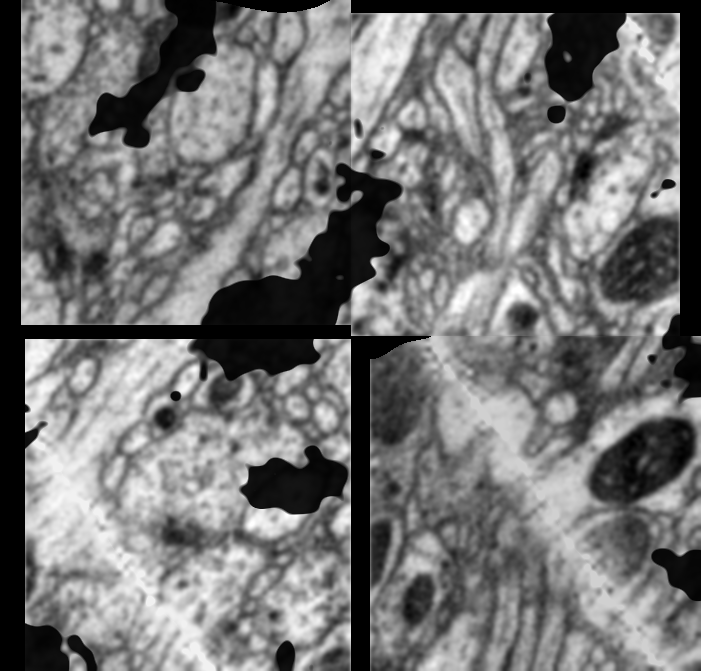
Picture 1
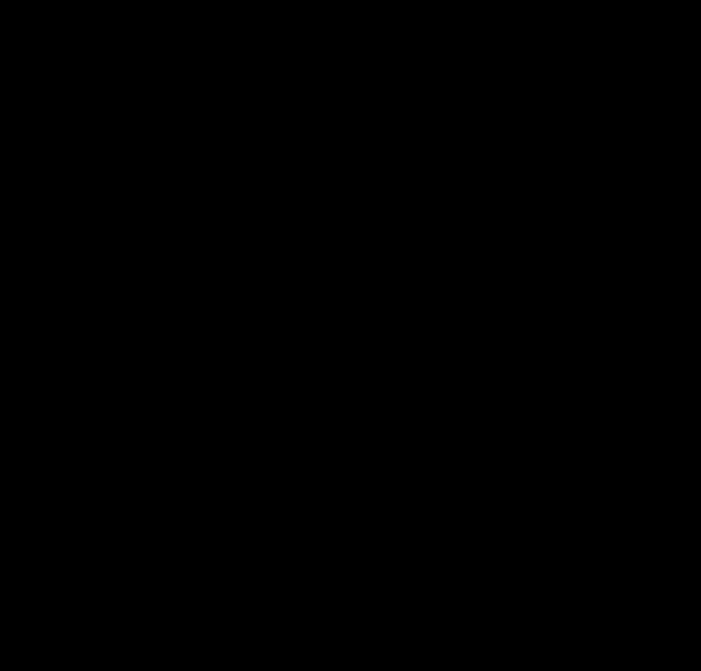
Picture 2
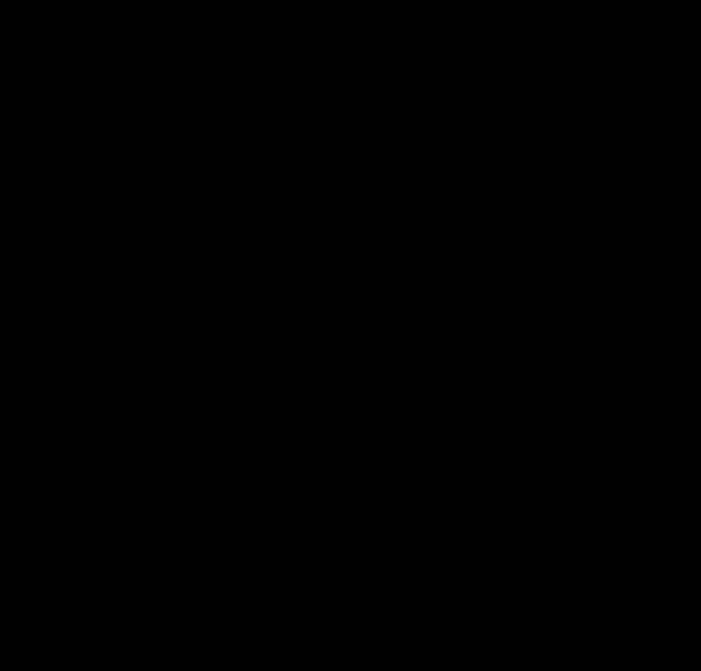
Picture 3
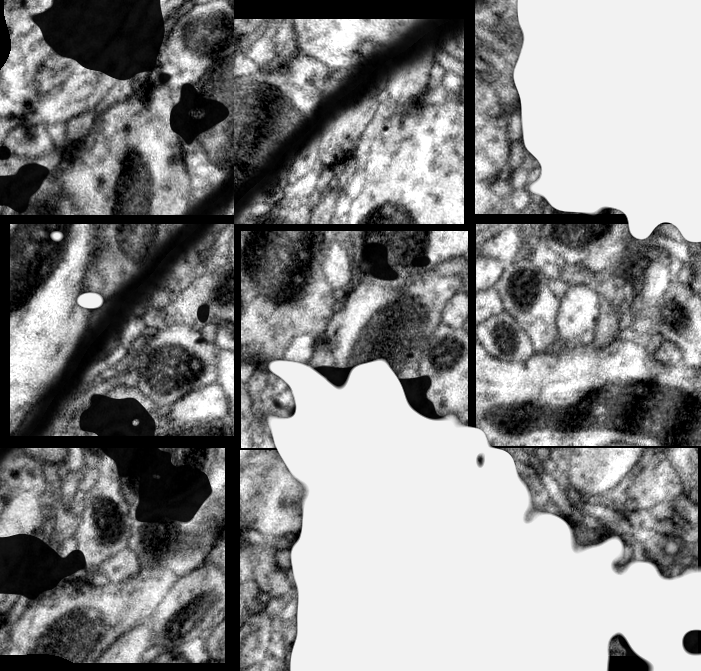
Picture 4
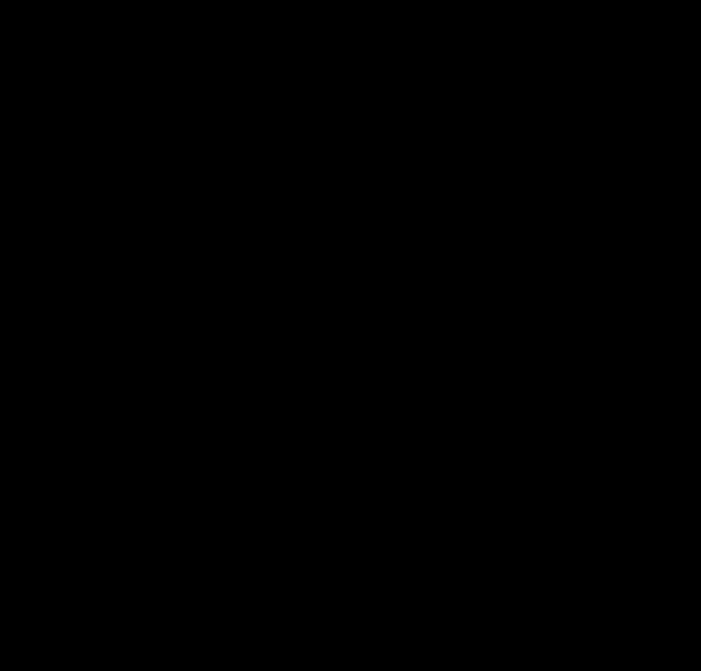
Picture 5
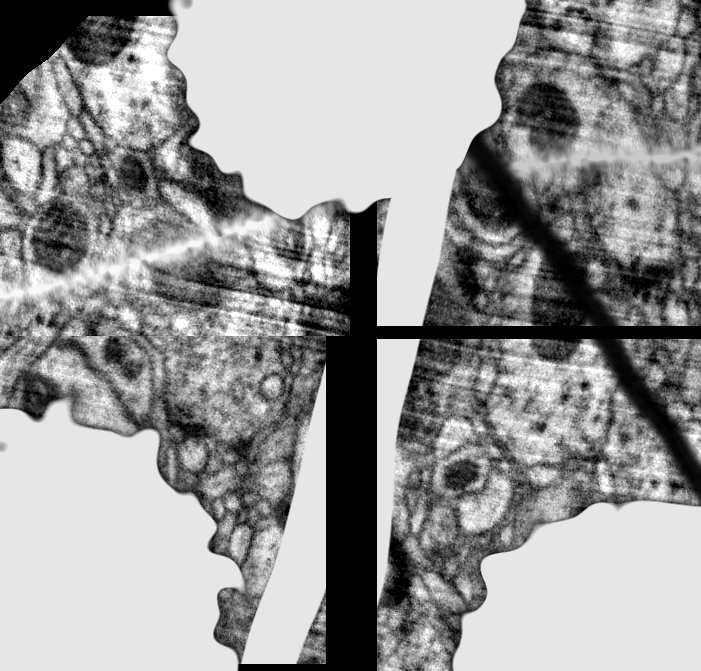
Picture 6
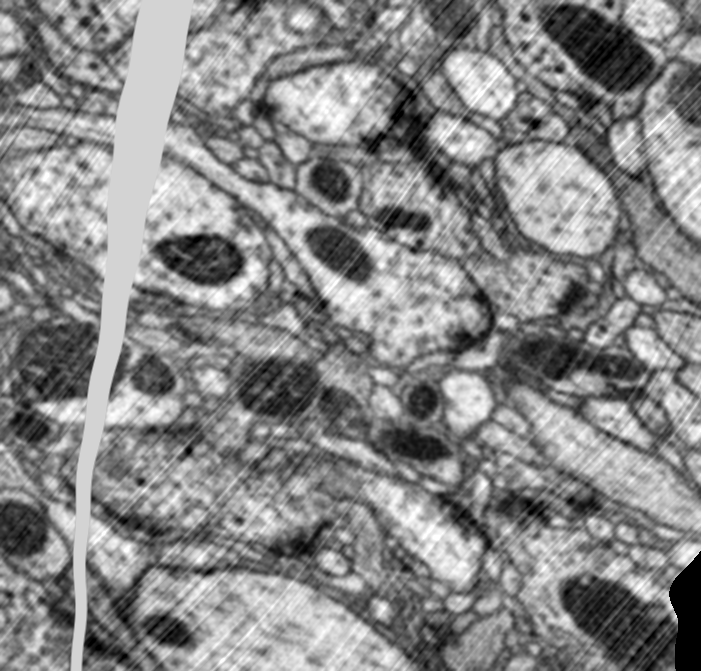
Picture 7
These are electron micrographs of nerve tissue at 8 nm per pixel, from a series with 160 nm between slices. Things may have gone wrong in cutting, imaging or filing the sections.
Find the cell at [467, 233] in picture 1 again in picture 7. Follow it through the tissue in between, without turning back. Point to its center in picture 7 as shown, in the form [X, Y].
[470, 400]

